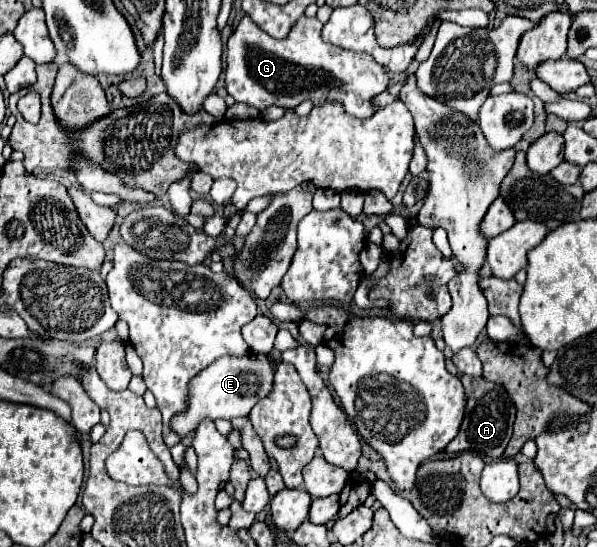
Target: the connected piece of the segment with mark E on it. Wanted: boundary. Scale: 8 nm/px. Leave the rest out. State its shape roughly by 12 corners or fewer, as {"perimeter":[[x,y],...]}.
{"perimeter":[[266,355],[220,357],[190,381],[178,435],[248,417],[274,387]]}

